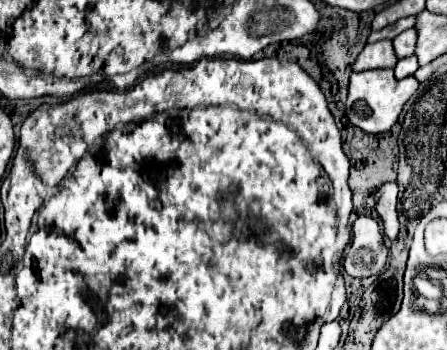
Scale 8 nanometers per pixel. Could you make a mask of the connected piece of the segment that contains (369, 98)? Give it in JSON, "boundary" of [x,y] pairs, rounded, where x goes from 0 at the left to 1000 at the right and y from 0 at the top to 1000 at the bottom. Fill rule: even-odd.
{"boundary":[[[828,197],[783,214],[783,260],[774,289],[774,329],[779,346],[819,380],[864,380],[886,351],[899,306],[908,289],[931,266],[940,237],[926,220],[908,220],[899,231],[886,231],[877,197]]]}

